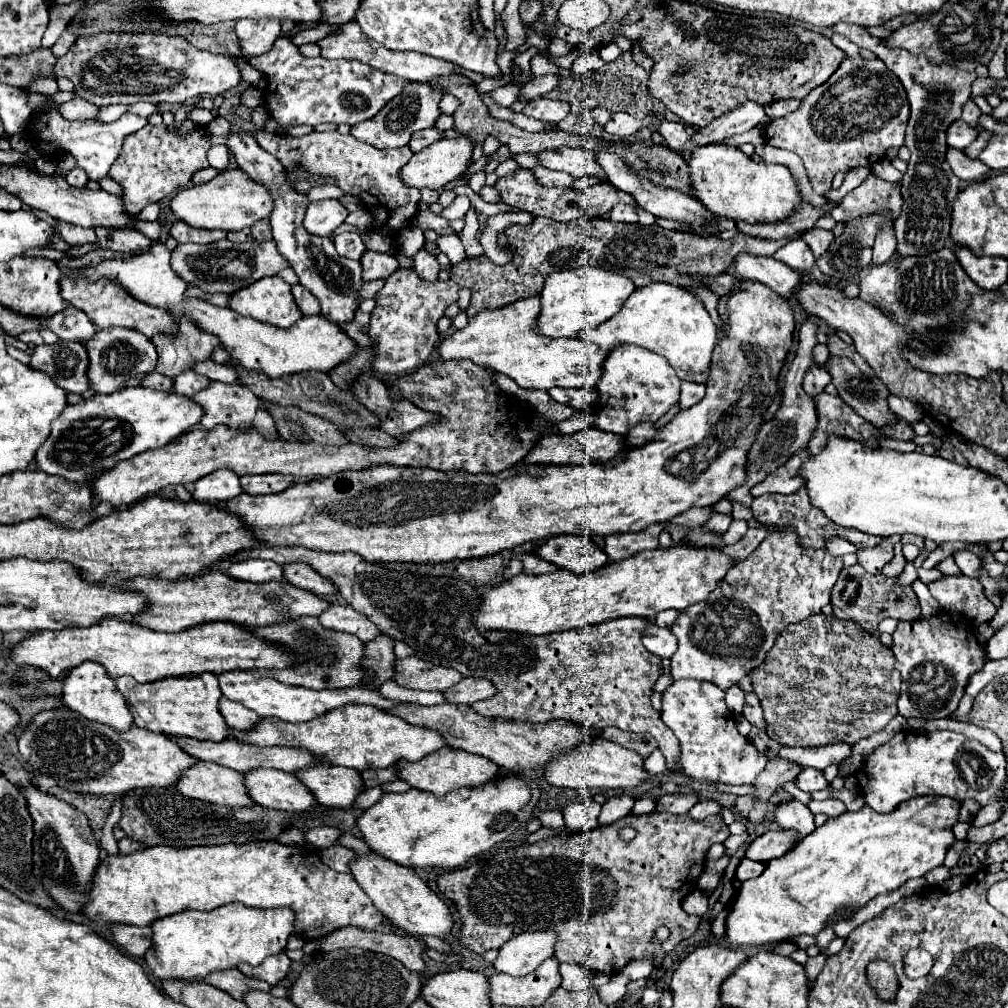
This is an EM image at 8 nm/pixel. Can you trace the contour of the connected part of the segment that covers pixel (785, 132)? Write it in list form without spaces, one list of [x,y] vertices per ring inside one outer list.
[[[843,59],[837,73],[815,87],[795,113],[767,125],[765,139],[773,147],[797,153],[807,169],[813,190],[825,195],[831,190],[837,171],[849,171],[857,165],[873,167],[889,147],[901,147],[907,121],[907,93],[897,75],[891,73],[881,59]]]

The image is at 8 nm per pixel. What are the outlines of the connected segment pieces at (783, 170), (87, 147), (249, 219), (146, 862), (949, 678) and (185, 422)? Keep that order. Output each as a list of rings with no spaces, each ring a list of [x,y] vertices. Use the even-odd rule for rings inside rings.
[[[705,145],[697,149],[687,161],[691,167],[691,183],[697,199],[709,207],[717,217],[745,221],[745,223],[777,223],[795,215],[803,203],[799,185],[785,165],[755,163],[739,147],[731,145]]]
[[[47,109],[45,113],[39,113],[35,117],[31,115],[27,131],[29,131],[33,143],[39,141],[43,145],[41,147],[43,153],[47,153],[47,155],[63,155],[63,153],[67,153],[67,155],[71,155],[75,159],[75,165],[89,175],[91,181],[101,181],[101,179],[105,179],[109,175],[109,169],[111,169],[113,161],[119,155],[123,139],[129,133],[135,133],[137,129],[141,129],[145,125],[147,125],[147,119],[139,117],[139,115],[133,115],[133,113],[125,113],[117,121],[105,123],[101,119],[69,121],[69,119],[61,117],[59,111]]]
[[[225,169],[215,179],[203,185],[183,187],[171,199],[171,211],[185,223],[201,227],[201,229],[225,229],[225,231],[239,231],[243,227],[251,227],[255,221],[265,219],[271,215],[275,201],[271,195],[271,187],[255,181],[243,169]]]
[[[257,841],[257,843],[225,843],[207,847],[145,847],[131,855],[115,855],[101,861],[95,873],[97,889],[83,913],[105,925],[105,923],[125,923],[147,927],[155,919],[165,915],[175,915],[185,909],[211,911],[227,903],[243,903],[247,907],[267,909],[267,907],[287,907],[295,913],[295,935],[307,941],[323,939],[327,933],[353,925],[365,931],[377,931],[383,927],[383,913],[375,909],[371,899],[363,893],[351,873],[337,873],[321,861],[319,851],[307,845],[283,845],[279,841]]]
[[[943,611],[943,615],[931,619],[899,621],[891,649],[897,659],[895,667],[903,677],[899,713],[905,717],[949,717],[957,709],[969,677],[987,661],[979,647],[974,626],[968,618],[954,611]]]
[[[129,387],[111,395],[95,395],[93,399],[69,405],[65,413],[53,421],[53,431],[45,445],[37,451],[35,463],[49,475],[87,483],[93,475],[111,469],[123,459],[167,445],[201,421],[201,409],[203,407],[197,401],[191,401],[191,397],[145,387]]]

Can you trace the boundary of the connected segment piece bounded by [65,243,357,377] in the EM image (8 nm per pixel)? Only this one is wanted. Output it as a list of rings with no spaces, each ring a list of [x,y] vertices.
[[[155,243],[147,253],[141,253],[137,257],[129,257],[129,259],[111,257],[99,261],[97,265],[85,265],[79,269],[65,267],[65,275],[81,277],[89,283],[105,279],[115,287],[123,289],[127,295],[135,297],[137,301],[151,307],[165,309],[177,321],[181,317],[187,317],[193,325],[197,325],[197,329],[219,337],[223,349],[229,353],[231,359],[237,359],[241,367],[249,371],[261,371],[267,377],[295,375],[303,371],[329,373],[337,365],[355,357],[357,343],[339,325],[331,323],[323,315],[309,315],[297,321],[295,325],[291,325],[289,329],[277,329],[273,325],[253,321],[251,317],[241,317],[233,313],[229,307],[215,307],[205,299],[189,297],[185,281],[181,281],[181,277],[173,273],[169,259],[171,259],[171,251],[167,249],[167,245]]]

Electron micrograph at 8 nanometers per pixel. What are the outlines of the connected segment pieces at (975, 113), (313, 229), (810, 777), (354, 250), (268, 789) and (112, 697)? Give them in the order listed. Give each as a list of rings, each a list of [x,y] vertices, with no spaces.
[[[967,101],[965,103],[965,109],[963,109],[963,115],[961,115],[961,119],[965,121],[965,123],[969,123],[973,129],[977,129],[977,131],[983,131],[983,127],[979,125],[979,119],[981,119],[981,109],[973,103],[973,101]]]
[[[323,199],[323,201],[315,201],[307,207],[303,223],[309,233],[329,237],[331,231],[347,219],[347,215],[349,213],[339,203],[339,199]]]
[[[807,767],[803,769],[803,773],[799,773],[797,777],[797,787],[801,791],[817,791],[817,789],[825,789],[829,783],[827,779],[823,777],[823,771],[821,769],[813,769],[813,767]]]
[[[351,231],[351,233],[341,233],[333,239],[335,247],[337,247],[337,253],[341,257],[347,257],[347,259],[359,259],[361,253],[365,251],[365,243],[361,239],[361,235],[357,231]]]
[[[257,769],[245,773],[249,795],[257,805],[277,811],[309,811],[317,805],[315,795],[301,783],[293,773],[277,769]]]
[[[85,661],[77,669],[69,671],[69,675],[65,677],[65,685],[63,685],[63,703],[69,709],[81,713],[85,719],[103,723],[117,733],[125,733],[133,725],[133,715],[129,711],[125,697],[113,685],[113,679],[105,673],[104,667],[93,661]]]

